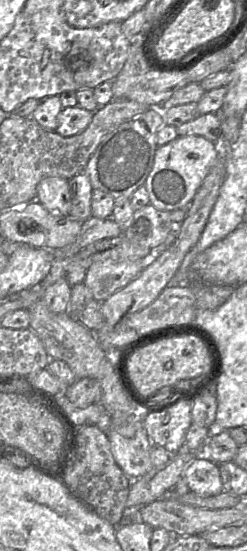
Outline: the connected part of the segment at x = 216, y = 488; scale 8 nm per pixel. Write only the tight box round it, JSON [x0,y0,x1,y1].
[183,455,223,496]

